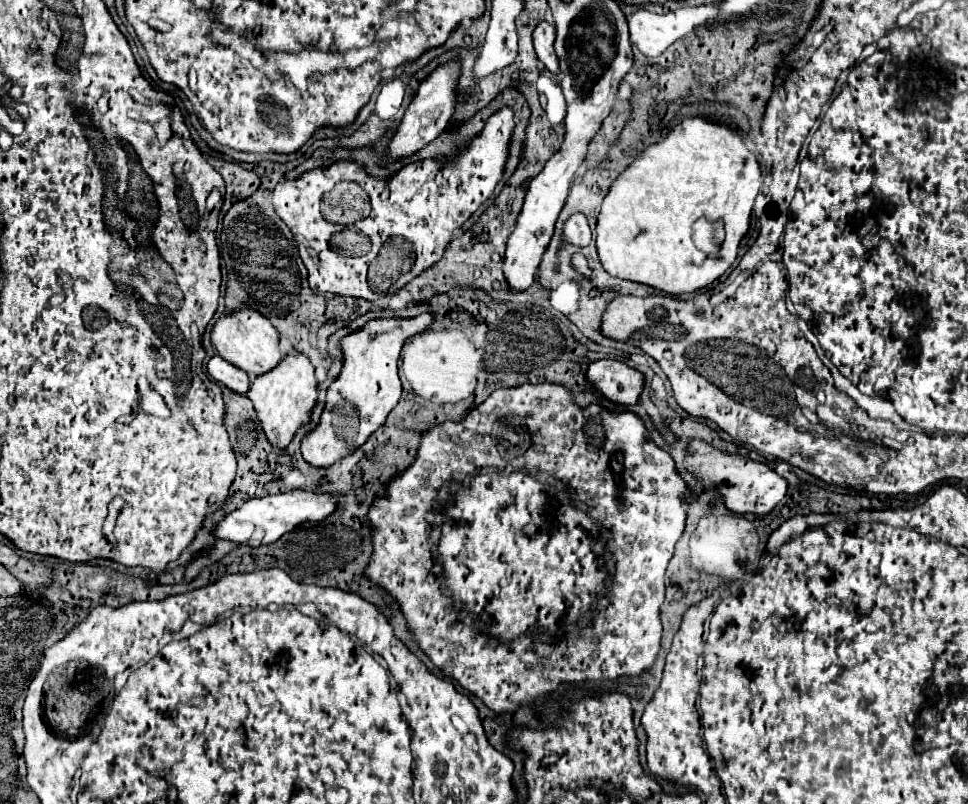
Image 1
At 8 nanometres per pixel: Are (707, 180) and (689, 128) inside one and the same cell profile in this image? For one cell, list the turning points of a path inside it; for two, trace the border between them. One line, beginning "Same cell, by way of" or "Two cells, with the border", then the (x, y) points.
Same cell, by way of (712, 162)

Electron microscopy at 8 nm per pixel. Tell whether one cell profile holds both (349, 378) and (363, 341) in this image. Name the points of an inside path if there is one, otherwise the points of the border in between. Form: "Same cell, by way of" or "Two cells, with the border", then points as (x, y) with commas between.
Same cell, by way of (358, 361)

